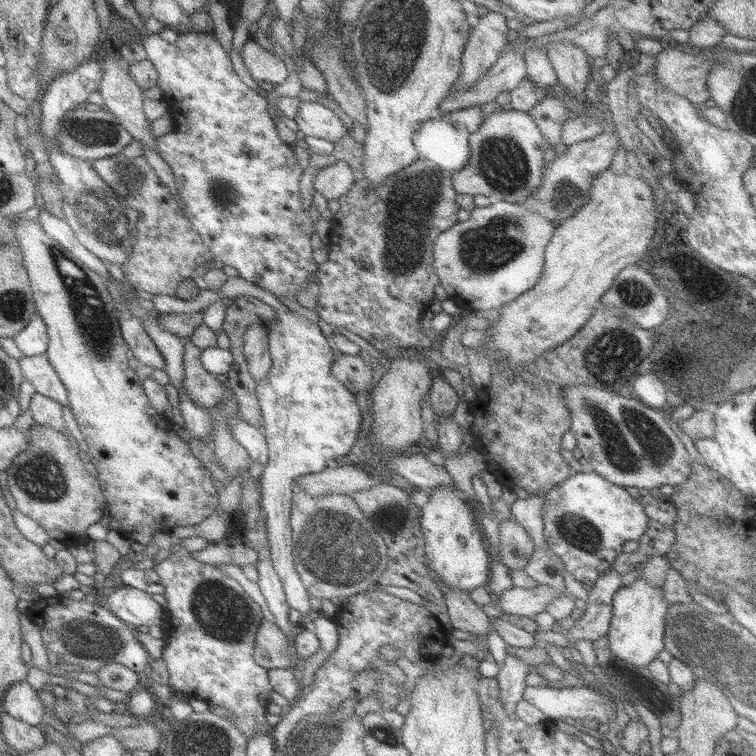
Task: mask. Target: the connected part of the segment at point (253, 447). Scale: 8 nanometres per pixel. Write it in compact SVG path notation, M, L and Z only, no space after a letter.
M232 416L228 418L231 436L247 451L252 464L260 464L260 468L267 462L268 450L262 431L249 426L243 419Z

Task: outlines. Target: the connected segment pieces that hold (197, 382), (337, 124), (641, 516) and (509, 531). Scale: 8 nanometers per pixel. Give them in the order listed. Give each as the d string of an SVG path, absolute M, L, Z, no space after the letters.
M187 338L183 341L180 388L193 404L211 410L224 397L224 385L201 366L198 360L200 352Z
M316 101L300 102L293 122L305 137L320 138L330 143L348 132L331 109Z
M588 469L573 472L571 476L565 478L565 481L546 491L542 496L540 515L542 535L550 552L559 558L564 569L571 573L575 580L589 586L592 586L597 578L610 568L615 557L622 553L623 542L636 541L643 534L648 522L643 507L636 498Z
M510 518L498 523L498 539L500 562L508 570L522 569L534 551L526 532Z

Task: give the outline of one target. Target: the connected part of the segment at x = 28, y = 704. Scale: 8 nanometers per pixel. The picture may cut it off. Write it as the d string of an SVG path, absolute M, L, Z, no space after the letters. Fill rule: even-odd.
M26 681L11 685L1 698L1 710L9 717L31 727L47 723L42 703Z

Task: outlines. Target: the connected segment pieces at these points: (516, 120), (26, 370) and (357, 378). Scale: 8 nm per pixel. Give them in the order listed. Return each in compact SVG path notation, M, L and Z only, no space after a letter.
M499 108L485 117L478 129L469 135L467 162L461 170L451 174L451 186L456 194L482 195L490 203L521 204L539 186L546 147L546 140L529 113Z
M44 354L19 357L17 362L22 380L29 381L35 393L46 396L68 408L65 387Z
M336 354L330 366L332 375L354 396L359 390L370 390L368 385L375 367L373 363L367 363L360 357Z

